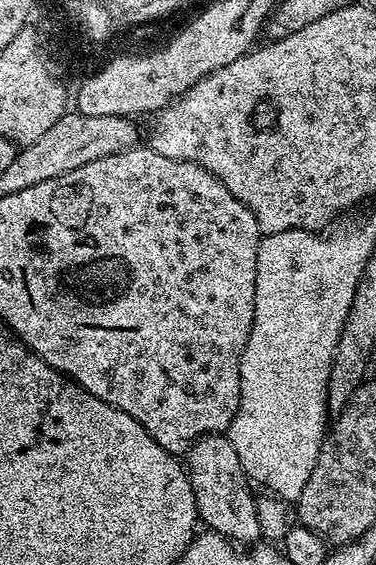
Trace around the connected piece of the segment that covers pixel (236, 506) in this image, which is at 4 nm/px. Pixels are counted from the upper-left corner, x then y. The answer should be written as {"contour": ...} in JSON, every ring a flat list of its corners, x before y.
{"contour":[[208,433,195,441,187,454,187,472,195,495,197,516,210,530,226,539,256,542,261,537,255,496,249,488,239,457,231,447,228,436]]}

